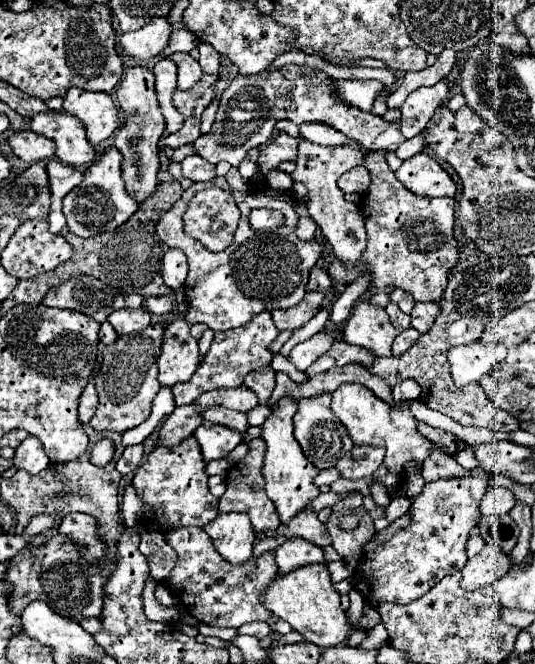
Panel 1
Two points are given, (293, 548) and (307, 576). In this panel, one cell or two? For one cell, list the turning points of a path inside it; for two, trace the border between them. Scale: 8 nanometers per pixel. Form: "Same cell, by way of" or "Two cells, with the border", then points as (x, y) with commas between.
Two cells, with the border (279, 574), (287, 575), (288, 573), (295, 571), (296, 569), (301, 569), (302, 567), (307, 567), (308, 565), (317, 562), (324, 562)

